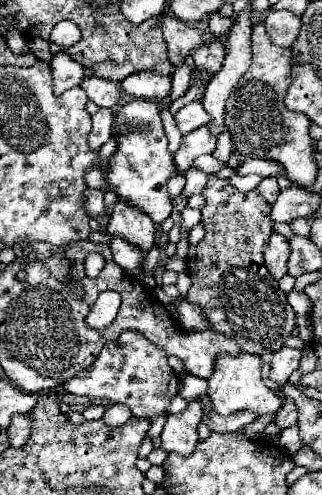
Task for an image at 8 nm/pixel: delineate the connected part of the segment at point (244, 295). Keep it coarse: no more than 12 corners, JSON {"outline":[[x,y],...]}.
{"outline":[[211,174],[185,300],[243,352],[277,352],[295,312],[265,268],[277,180]]}

